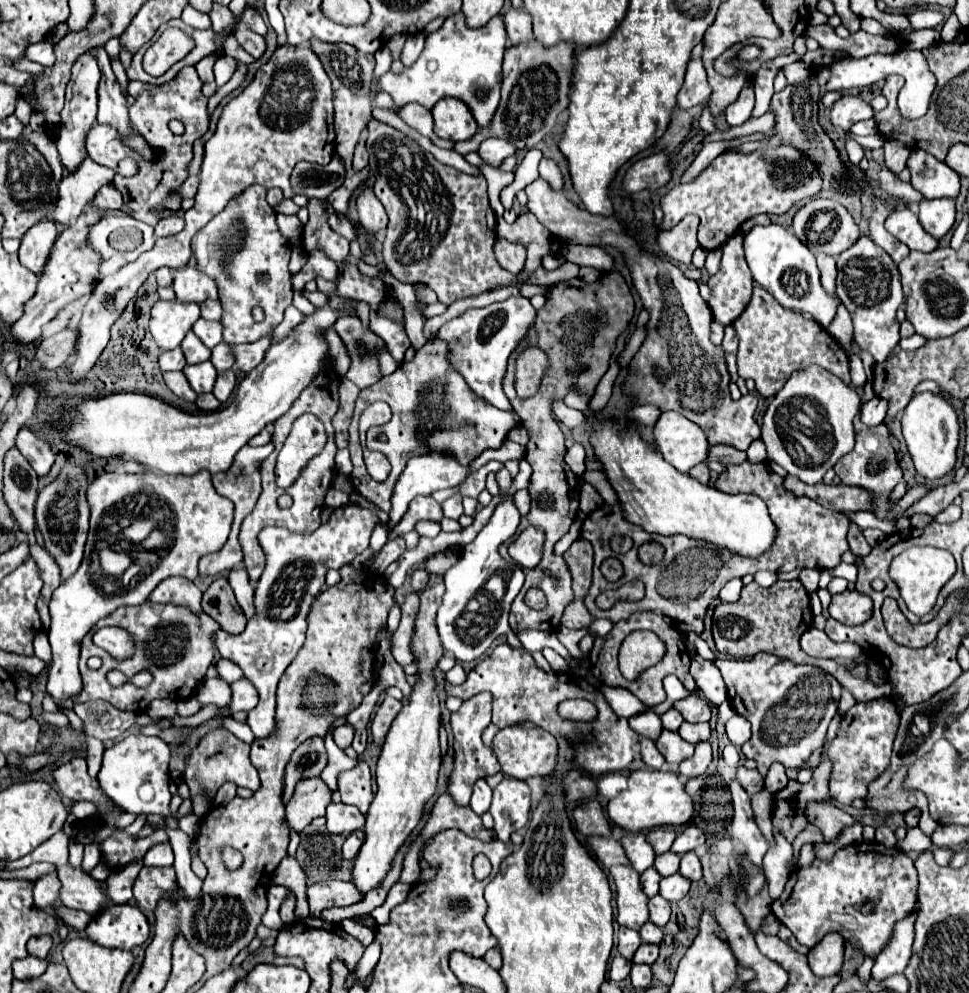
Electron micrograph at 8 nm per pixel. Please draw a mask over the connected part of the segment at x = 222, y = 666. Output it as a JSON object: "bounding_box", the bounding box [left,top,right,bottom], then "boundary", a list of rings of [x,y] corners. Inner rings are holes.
{"bounding_box":[217,658,243,684],"boundary":[[[223,658],[217,662],[217,668],[219,668],[219,676],[229,684],[243,676],[243,672],[237,672],[237,664],[233,664],[229,660],[223,660]]]}

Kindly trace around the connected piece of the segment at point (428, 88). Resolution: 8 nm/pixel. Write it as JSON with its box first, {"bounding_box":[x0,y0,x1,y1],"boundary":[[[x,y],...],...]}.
{"bounding_box":[371,14,507,128],"boundary":[[[453,14],[437,32],[431,32],[425,38],[425,48],[415,64],[405,68],[401,74],[389,71],[381,76],[371,84],[371,96],[387,92],[397,108],[417,102],[427,110],[431,110],[441,98],[451,96],[467,104],[479,128],[489,128],[499,104],[505,44],[507,34],[501,16],[491,18],[483,28],[463,28],[463,16]]]}

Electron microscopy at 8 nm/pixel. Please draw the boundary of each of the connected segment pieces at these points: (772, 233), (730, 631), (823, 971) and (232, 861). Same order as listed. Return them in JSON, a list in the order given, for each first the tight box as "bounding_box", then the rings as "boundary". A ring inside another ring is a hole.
[{"bounding_box":[745,224,837,328],"boundary":[[[779,224],[755,226],[745,236],[745,258],[757,284],[761,284],[769,294],[785,308],[811,314],[811,318],[827,328],[837,312],[837,298],[827,294],[819,282],[819,268],[815,264],[813,252],[787,228]]]},{"bounding_box":[713,580,813,664],"boundary":[[[779,580],[771,588],[761,588],[757,582],[751,582],[743,586],[741,598],[735,604],[723,602],[715,608],[713,638],[717,650],[733,658],[751,658],[757,652],[771,652],[795,664],[813,664],[813,658],[807,656],[799,646],[799,638],[807,628],[811,628],[811,622],[813,614],[809,606],[809,594],[805,592],[799,580],[793,582]]]},{"bounding_box":[809,934,845,976],"boundary":[[[827,934],[815,948],[809,952],[809,966],[817,976],[837,974],[843,966],[845,938],[841,934]]]},{"bounding_box":[221,846,243,870],"boundary":[[[229,846],[229,848],[223,848],[221,860],[225,862],[225,868],[227,868],[227,870],[237,870],[237,868],[243,864],[241,852],[235,850],[235,848],[231,848],[231,846]]]}]

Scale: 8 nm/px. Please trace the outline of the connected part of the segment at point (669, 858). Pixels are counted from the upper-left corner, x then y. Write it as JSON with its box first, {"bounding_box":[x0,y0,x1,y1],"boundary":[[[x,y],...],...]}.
{"bounding_box":[655,852,679,876],"boundary":[[[665,852],[665,854],[659,854],[657,858],[655,858],[655,868],[659,870],[659,874],[661,876],[671,876],[671,874],[677,874],[679,872],[679,856],[675,854],[675,852]]]}

